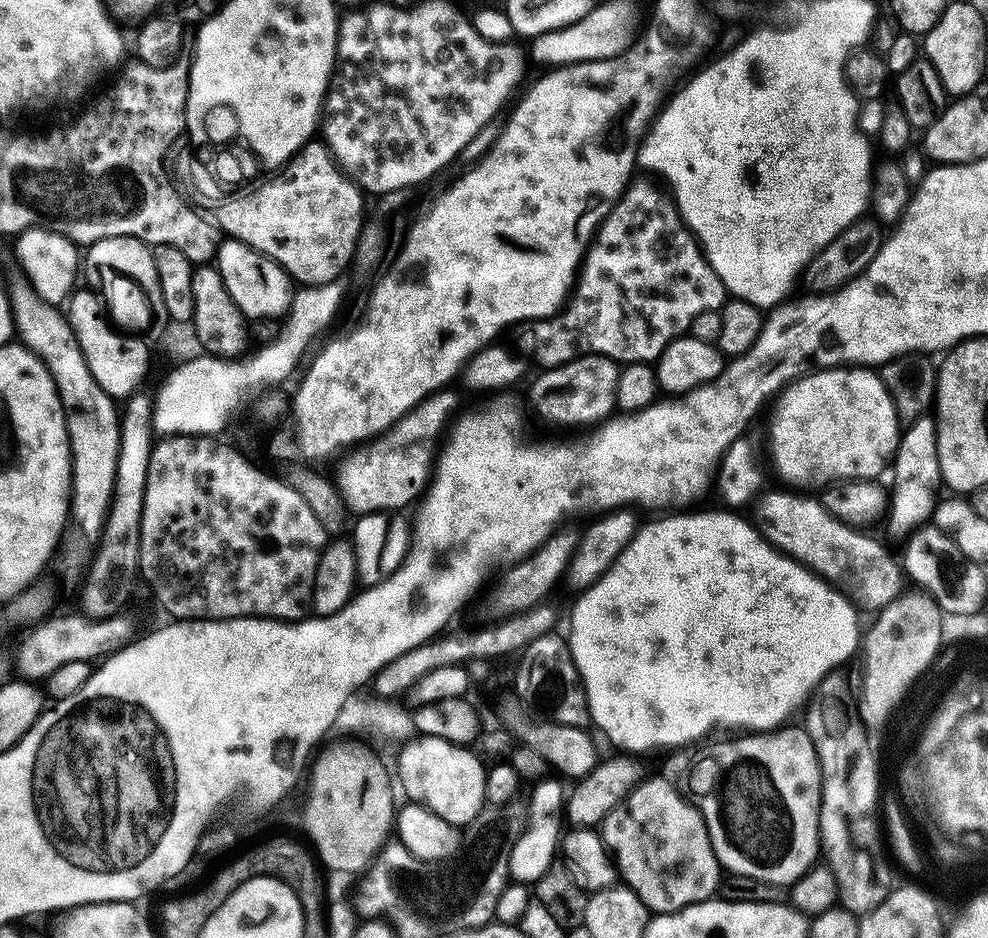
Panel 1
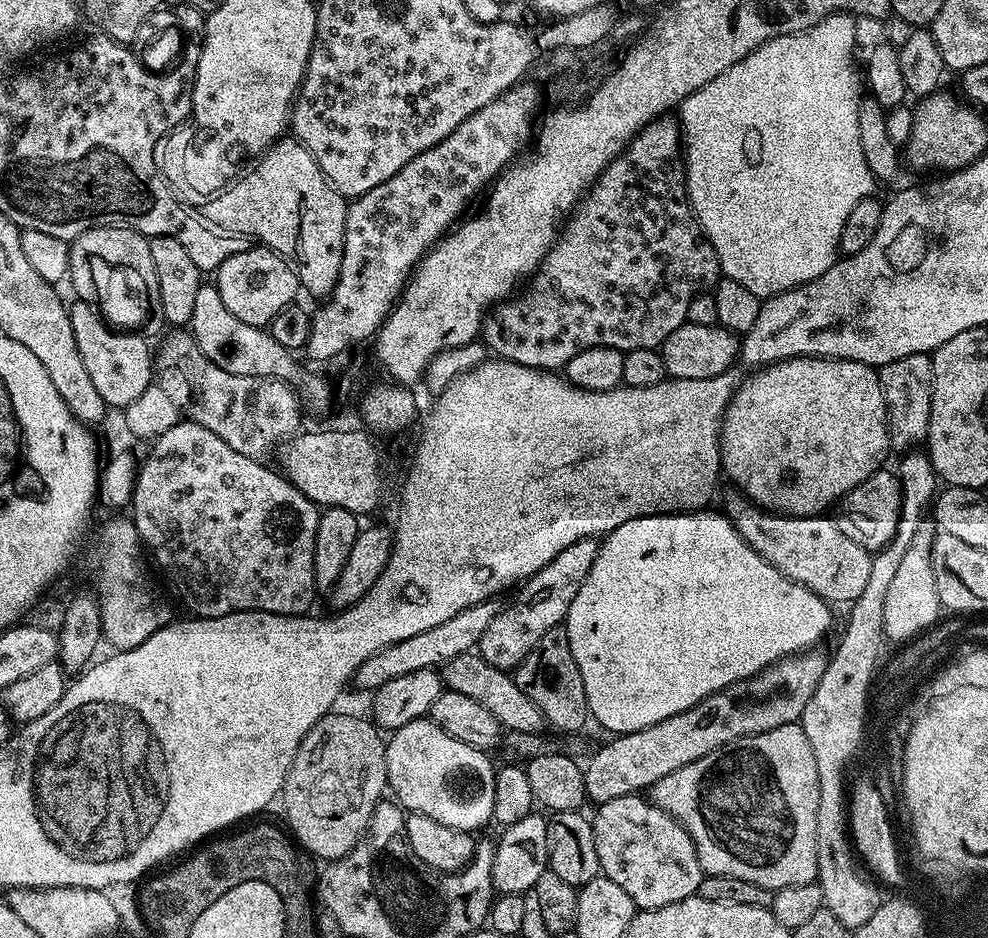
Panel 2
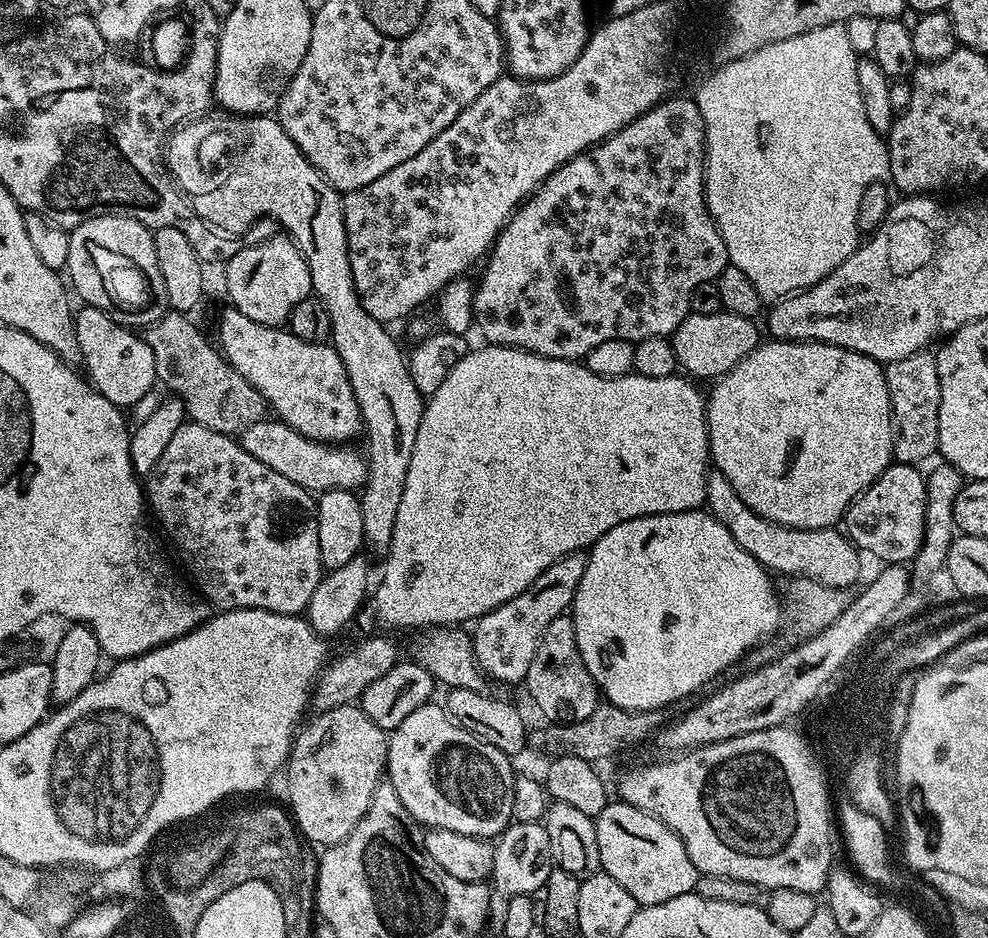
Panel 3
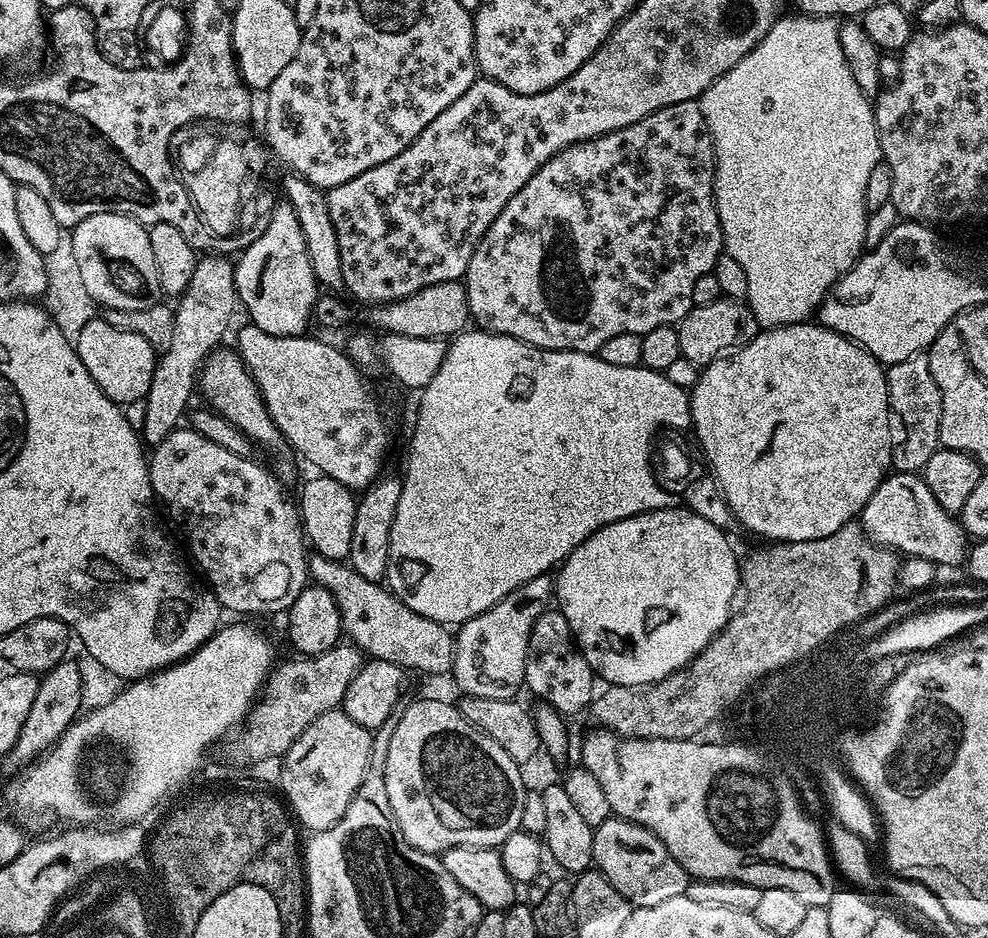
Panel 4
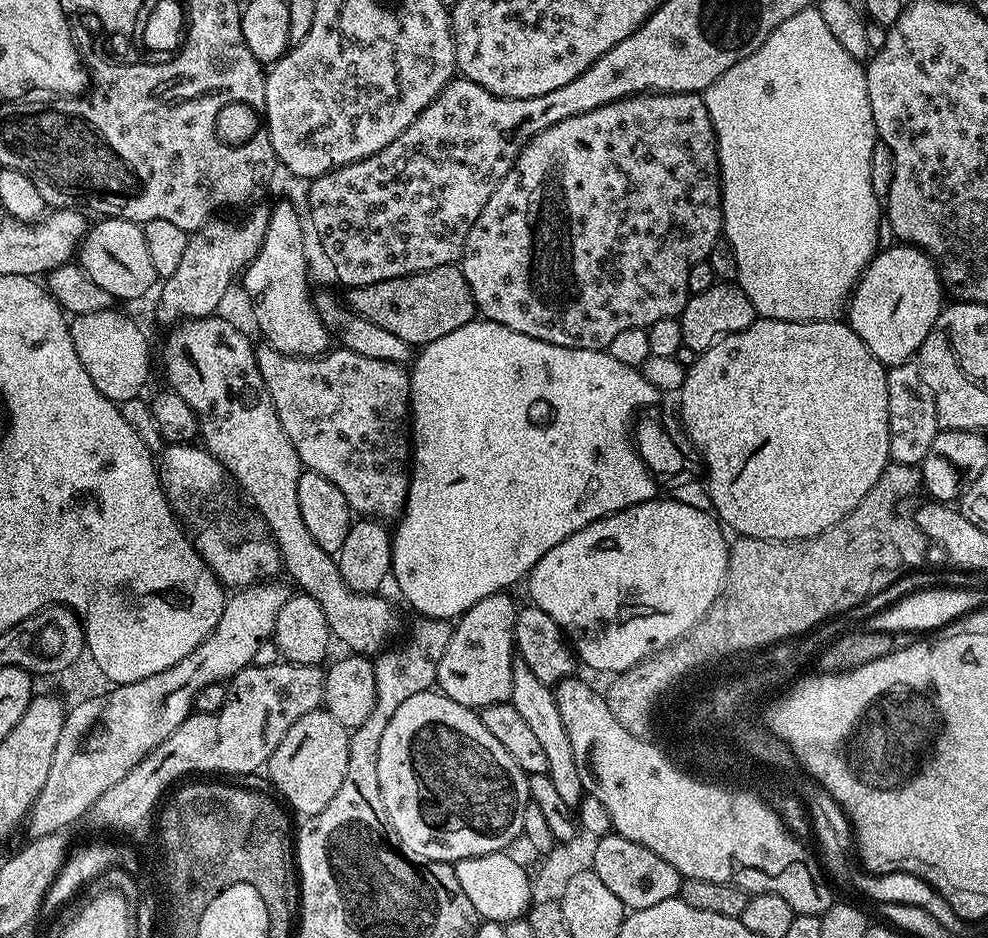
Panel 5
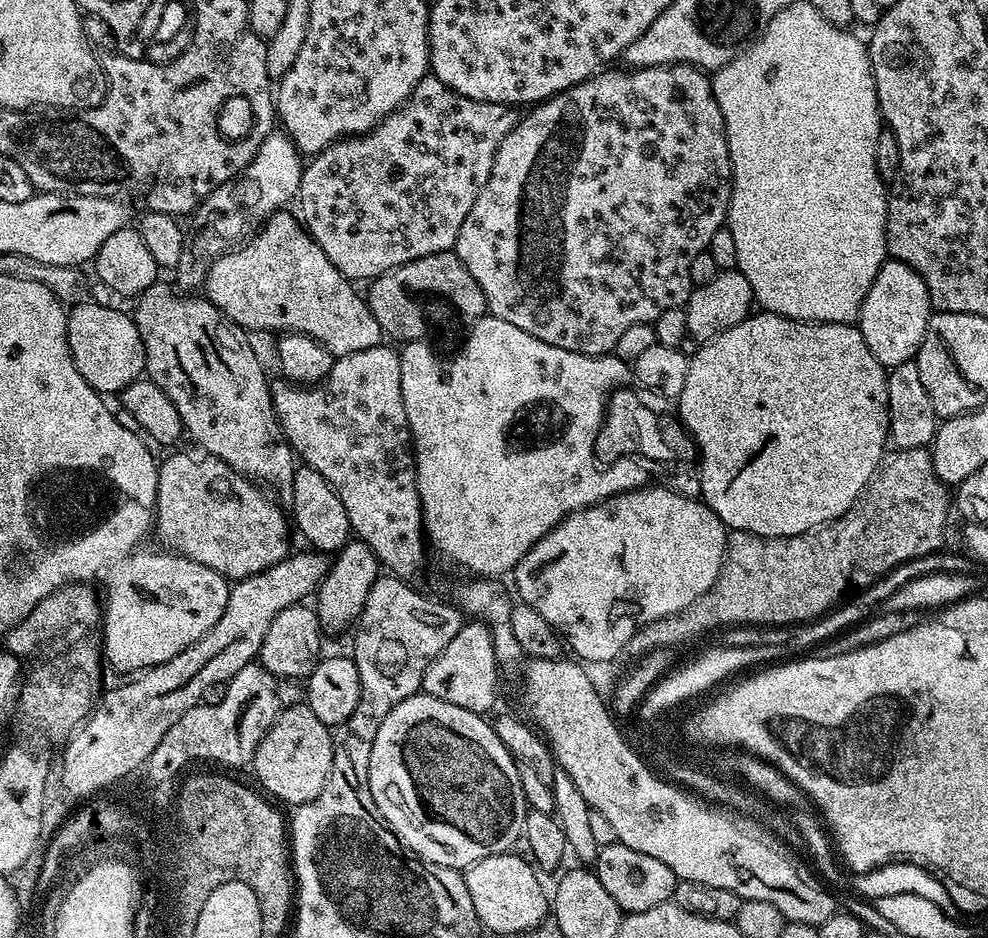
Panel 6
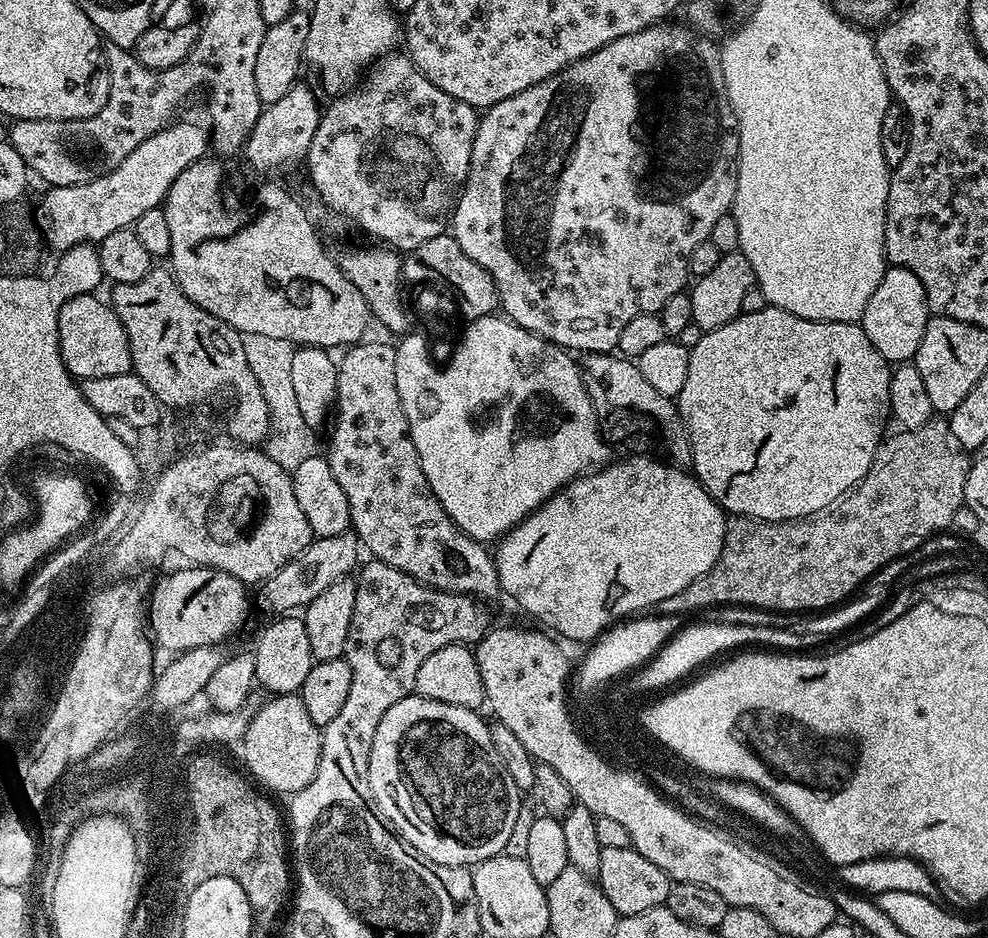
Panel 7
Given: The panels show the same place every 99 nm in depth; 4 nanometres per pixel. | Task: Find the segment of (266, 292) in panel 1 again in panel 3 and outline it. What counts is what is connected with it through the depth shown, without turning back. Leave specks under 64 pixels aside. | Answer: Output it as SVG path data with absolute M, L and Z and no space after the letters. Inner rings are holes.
M287 235L272 236L261 244L241 247L234 258L226 262L224 280L228 283L231 307L237 308L246 318L269 326L284 326L288 315L312 292L312 279L308 263L294 241Z

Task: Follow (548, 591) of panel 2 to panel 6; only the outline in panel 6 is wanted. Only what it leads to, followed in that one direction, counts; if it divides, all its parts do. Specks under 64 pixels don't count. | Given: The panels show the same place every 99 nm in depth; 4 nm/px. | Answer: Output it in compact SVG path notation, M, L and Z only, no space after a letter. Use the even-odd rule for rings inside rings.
M464 622L458 634L446 642L442 654L426 666L422 692L426 696L442 698L442 702L450 702L450 706L462 706L462 710L488 714L500 692L500 672L502 668L494 654L494 642L487 624Z

